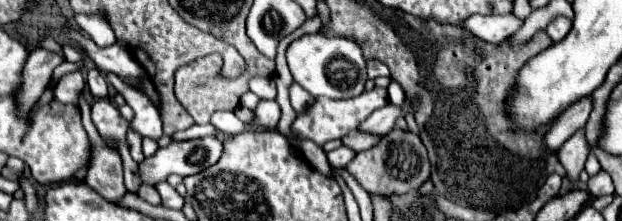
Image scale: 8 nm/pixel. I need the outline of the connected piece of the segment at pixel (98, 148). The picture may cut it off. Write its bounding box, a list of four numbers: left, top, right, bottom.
[78,93,126,201]

